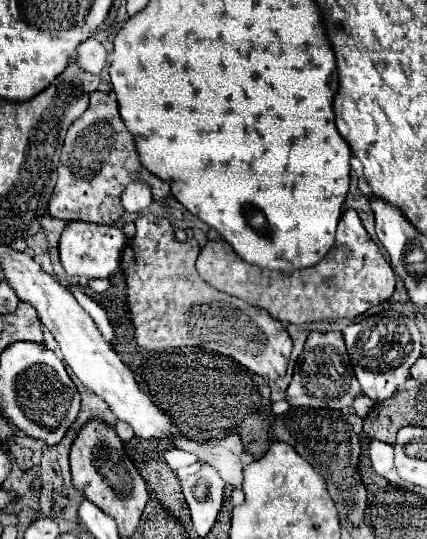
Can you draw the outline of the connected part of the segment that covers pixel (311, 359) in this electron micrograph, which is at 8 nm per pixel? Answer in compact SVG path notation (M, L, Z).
M312 331L304 345L302 355L296 361L292 383L286 391L286 401L292 407L322 407L322 409L344 409L350 407L354 397L362 393L356 375L352 373L352 365L348 361L344 337L338 331L320 333Z

